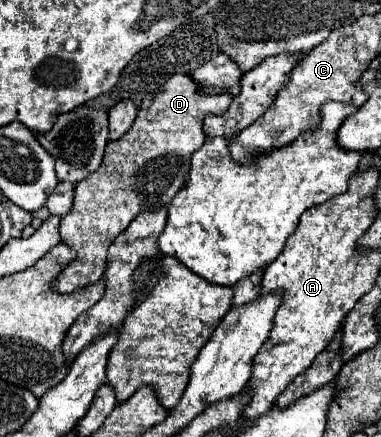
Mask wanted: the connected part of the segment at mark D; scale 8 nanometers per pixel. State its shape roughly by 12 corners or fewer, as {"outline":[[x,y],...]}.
{"outline":[[189,74],[143,98],[133,126],[75,184],[53,280],[103,278],[107,248],[169,206],[231,94]]}

